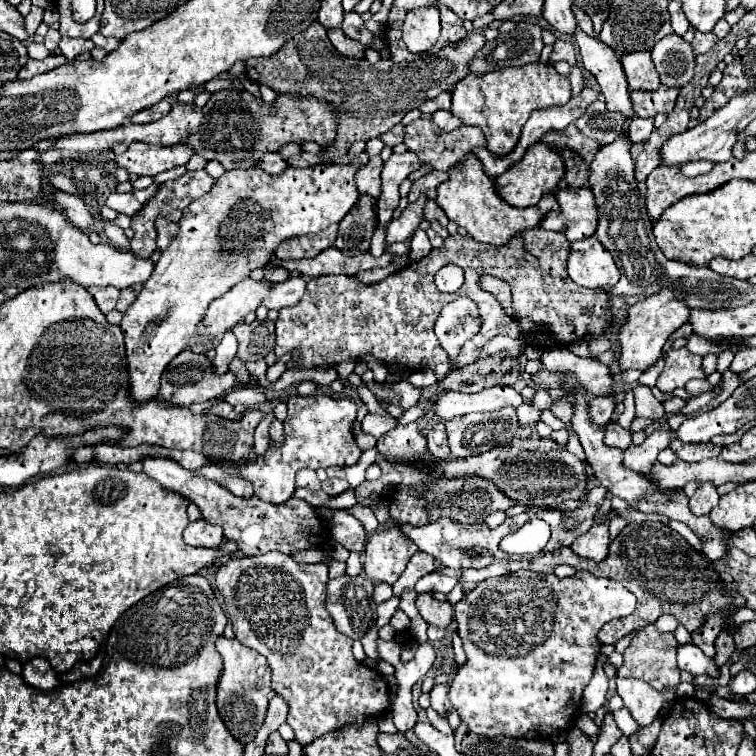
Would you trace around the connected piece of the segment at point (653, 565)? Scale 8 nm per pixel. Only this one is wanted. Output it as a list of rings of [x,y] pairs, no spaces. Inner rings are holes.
[[[629,522],[621,530],[621,534],[615,540],[611,540],[609,554],[603,562],[579,558],[575,552],[571,552],[571,548],[561,548],[561,550],[547,552],[529,562],[499,560],[481,570],[473,570],[473,568],[463,570],[461,582],[479,584],[491,576],[509,574],[522,568],[551,574],[555,566],[559,564],[569,564],[577,570],[589,570],[597,576],[615,578],[637,596],[637,608],[631,616],[617,622],[607,622],[603,626],[603,644],[615,644],[627,632],[653,624],[663,614],[675,616],[679,624],[683,624],[689,632],[695,632],[701,626],[701,620],[709,614],[721,614],[725,620],[729,620],[729,616],[737,612],[737,606],[733,604],[733,596],[725,594],[725,582],[721,580],[719,572],[713,572],[713,562],[707,560],[703,554],[699,554],[681,534],[677,534],[663,522],[643,522],[643,524]]]

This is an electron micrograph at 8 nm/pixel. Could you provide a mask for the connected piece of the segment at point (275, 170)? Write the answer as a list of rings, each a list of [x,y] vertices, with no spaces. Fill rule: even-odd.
[[[271,152],[271,154],[263,156],[257,166],[263,168],[265,172],[269,172],[269,174],[283,174],[289,168],[287,160],[281,154],[277,154],[277,152]]]

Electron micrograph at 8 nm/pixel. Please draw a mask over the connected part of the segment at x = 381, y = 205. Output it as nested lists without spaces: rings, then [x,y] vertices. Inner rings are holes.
[[[405,152],[401,156],[393,154],[381,172],[381,194],[377,198],[377,219],[382,225],[391,222],[393,210],[399,204],[399,184],[419,168],[419,160],[415,154]]]

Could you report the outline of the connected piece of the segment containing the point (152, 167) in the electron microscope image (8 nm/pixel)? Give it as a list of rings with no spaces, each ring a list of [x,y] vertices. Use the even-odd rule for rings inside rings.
[[[147,142],[129,144],[127,152],[117,156],[117,164],[137,176],[155,176],[173,166],[185,166],[193,150],[187,144],[153,146]]]

